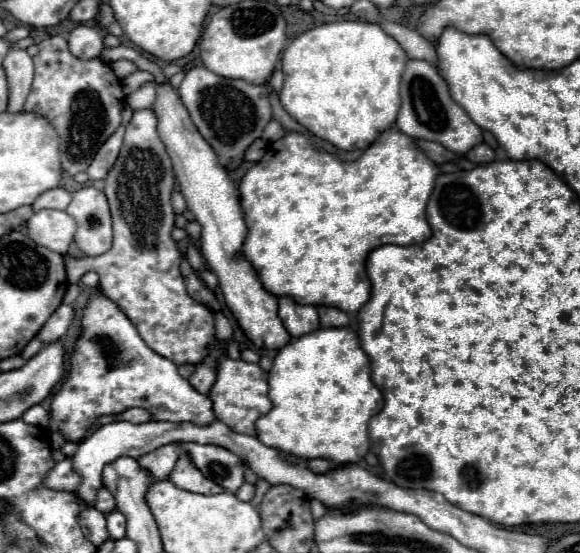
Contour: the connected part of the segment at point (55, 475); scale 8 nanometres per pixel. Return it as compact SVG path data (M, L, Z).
M67 457L59 461L45 479L45 485L51 489L61 489L61 491L77 491L81 485L81 477L73 469L73 461Z

